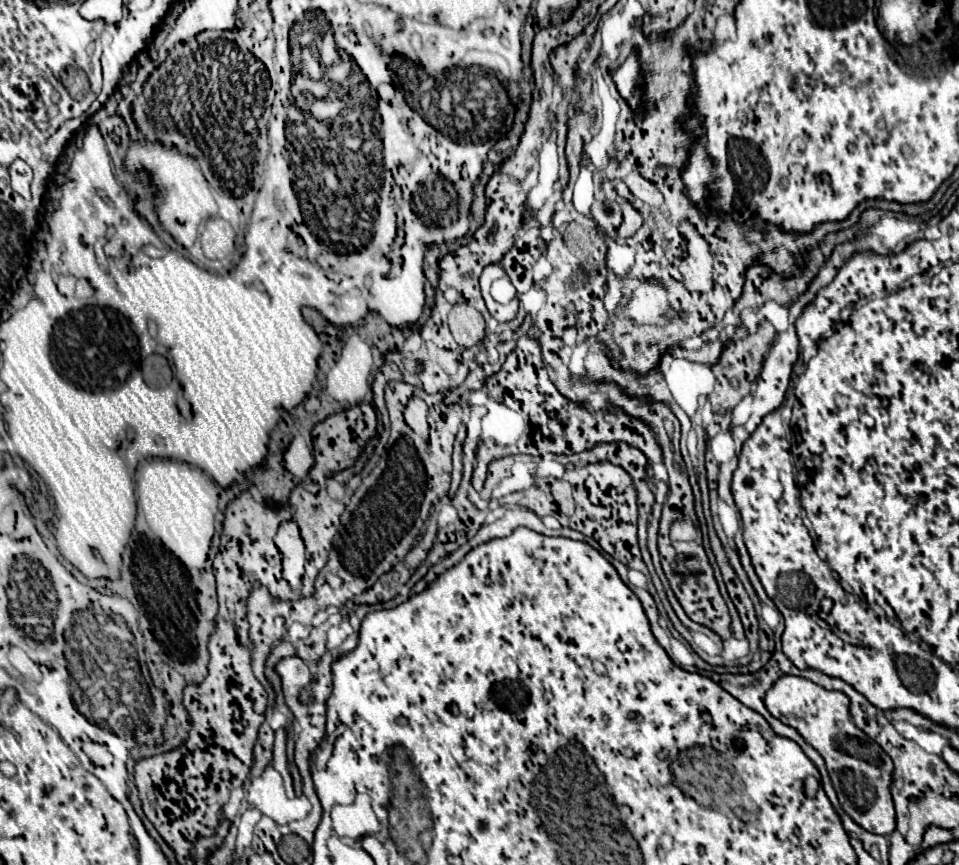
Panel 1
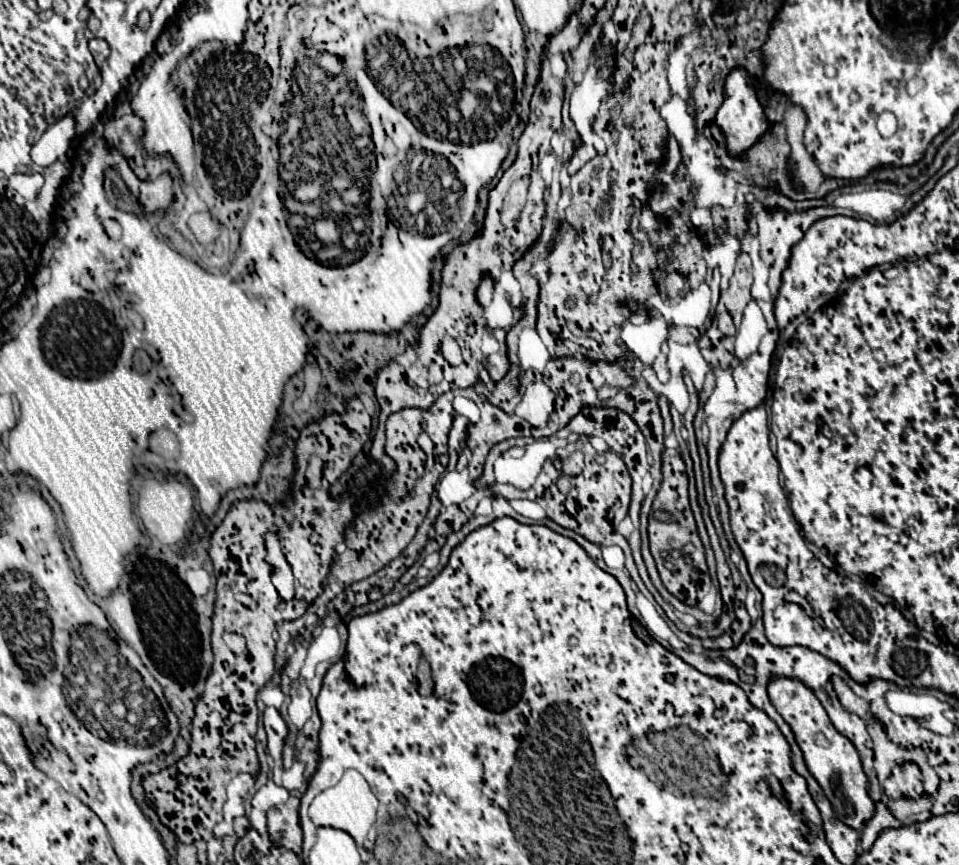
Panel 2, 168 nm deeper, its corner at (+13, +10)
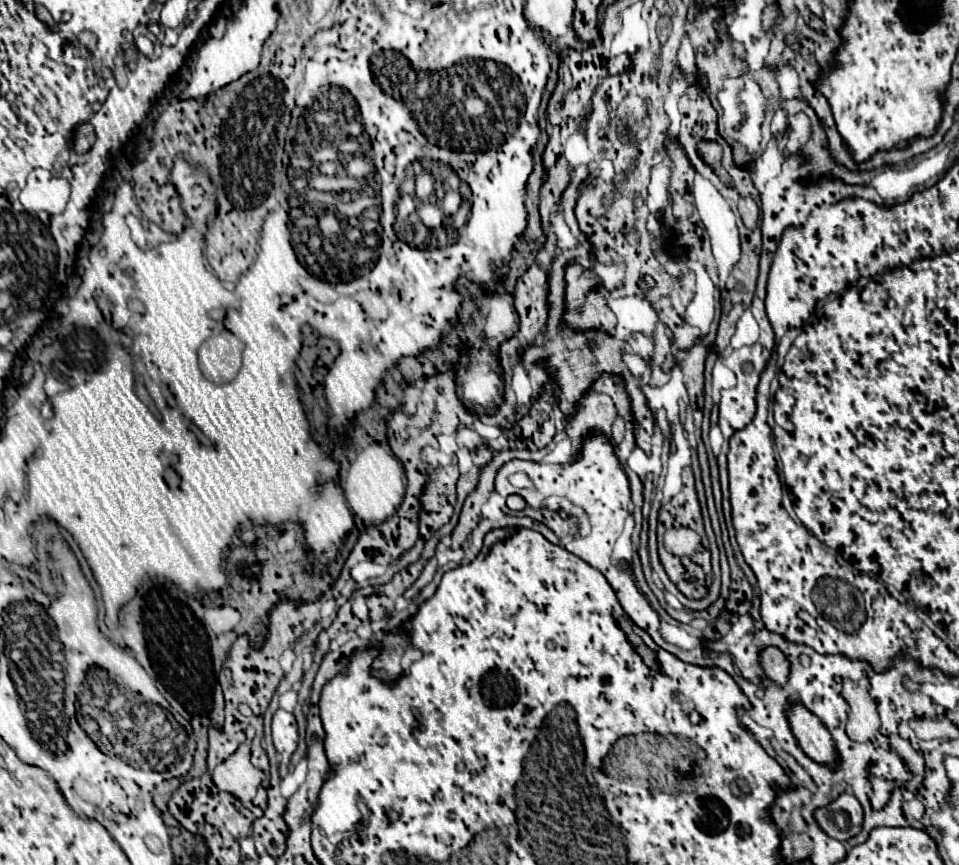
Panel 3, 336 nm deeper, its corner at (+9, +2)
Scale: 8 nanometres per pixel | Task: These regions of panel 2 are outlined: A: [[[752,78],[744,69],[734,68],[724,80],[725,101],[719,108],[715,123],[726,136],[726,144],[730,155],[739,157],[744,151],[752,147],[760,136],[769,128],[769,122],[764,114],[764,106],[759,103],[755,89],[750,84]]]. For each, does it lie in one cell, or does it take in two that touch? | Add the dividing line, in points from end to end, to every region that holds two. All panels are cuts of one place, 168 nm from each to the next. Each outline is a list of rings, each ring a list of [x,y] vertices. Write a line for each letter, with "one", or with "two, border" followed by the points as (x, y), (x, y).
A: one

